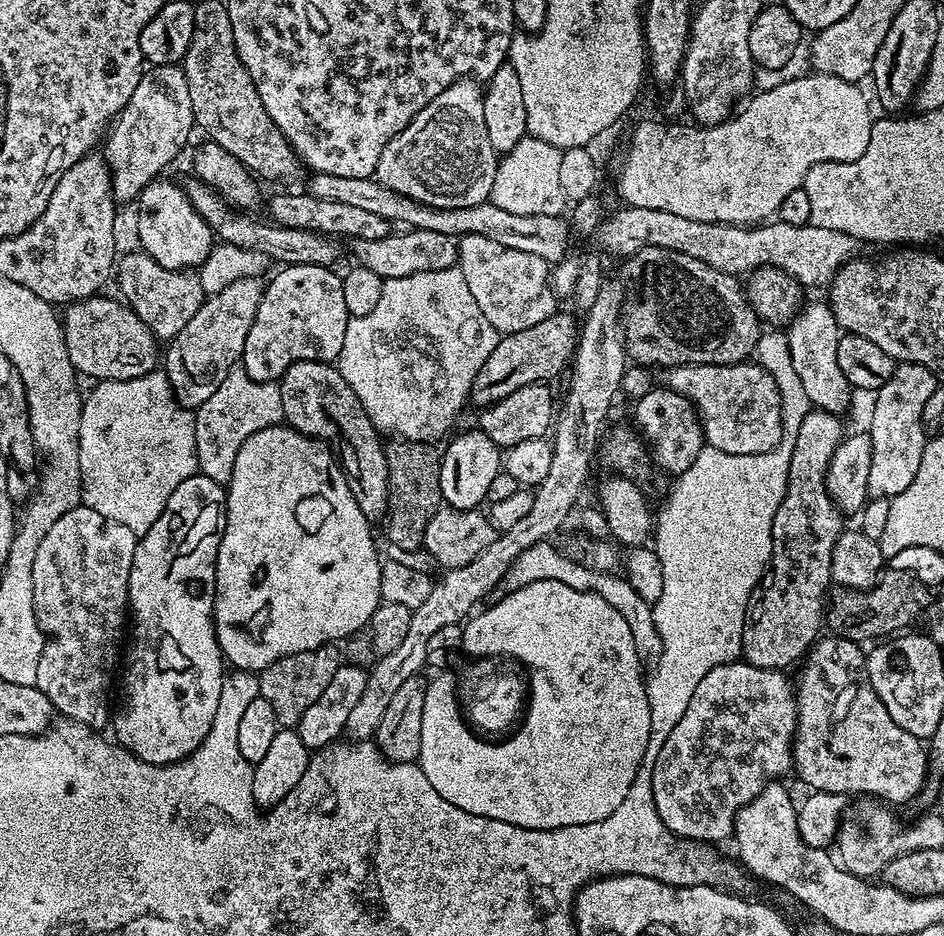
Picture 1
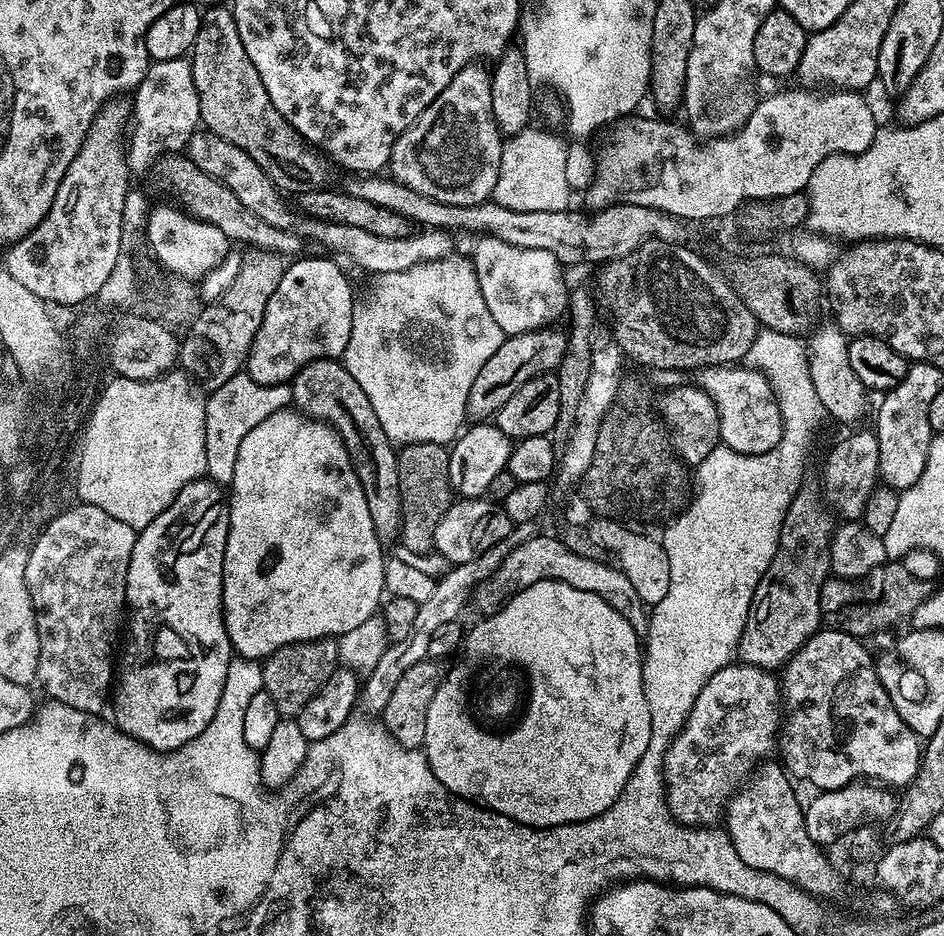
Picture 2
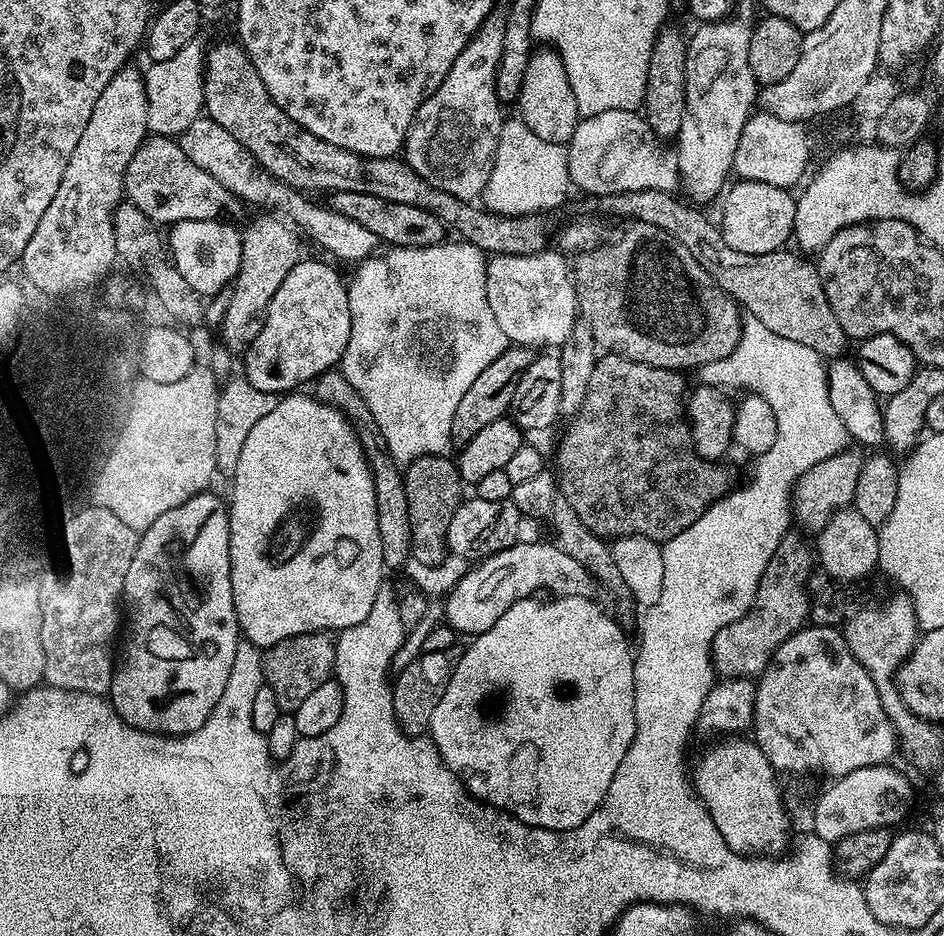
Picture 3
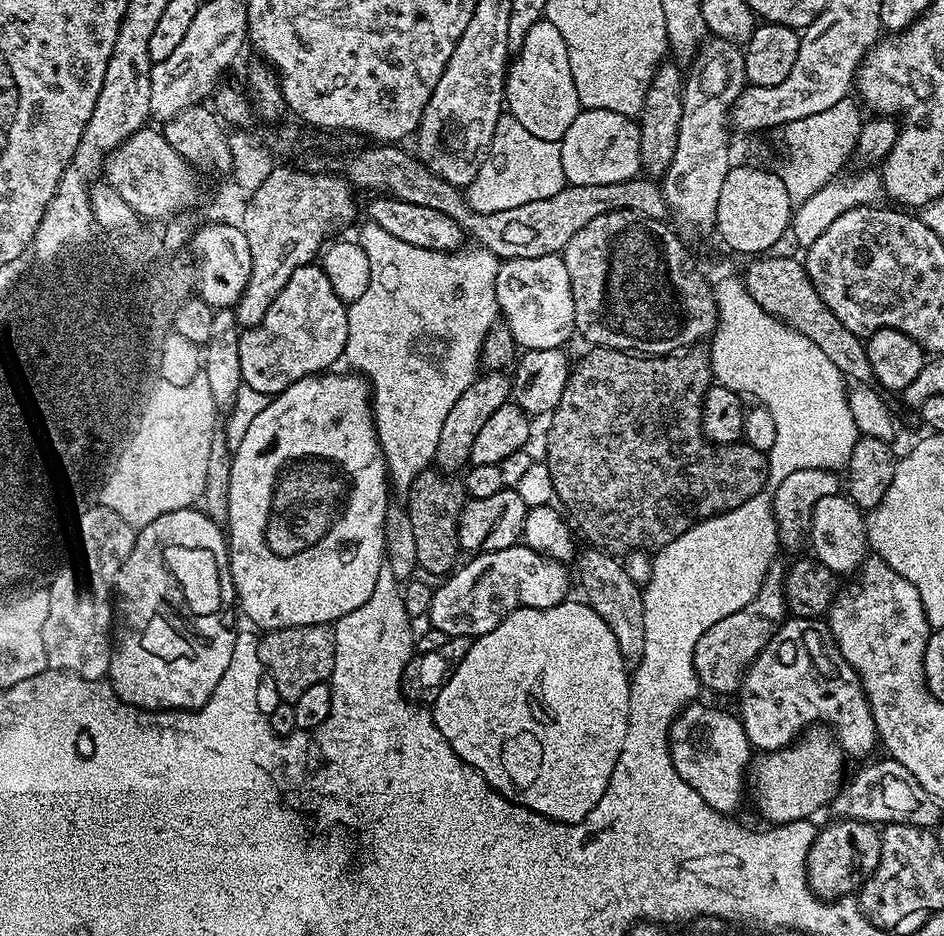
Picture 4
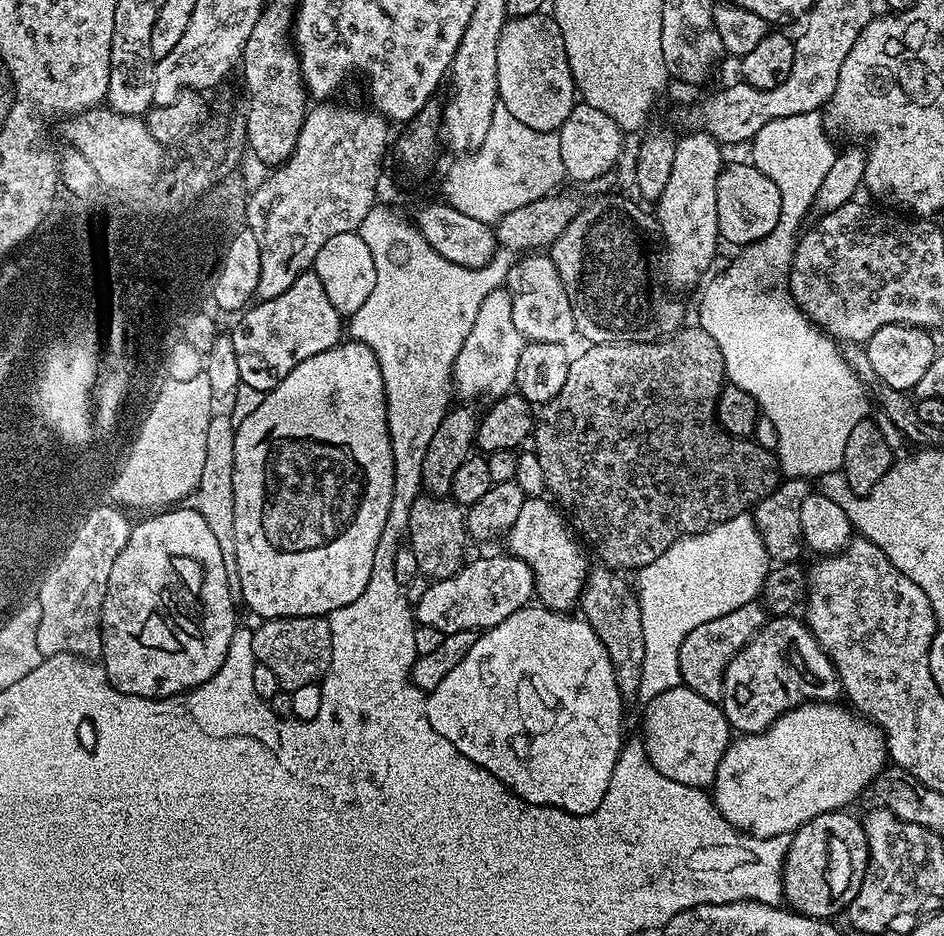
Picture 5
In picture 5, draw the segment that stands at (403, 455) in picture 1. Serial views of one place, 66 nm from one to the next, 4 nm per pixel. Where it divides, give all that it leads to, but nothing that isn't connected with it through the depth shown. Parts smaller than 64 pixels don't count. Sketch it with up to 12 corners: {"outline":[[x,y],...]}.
{"outline":[[417,495],[407,543],[419,575],[435,582],[466,563],[465,509]]}

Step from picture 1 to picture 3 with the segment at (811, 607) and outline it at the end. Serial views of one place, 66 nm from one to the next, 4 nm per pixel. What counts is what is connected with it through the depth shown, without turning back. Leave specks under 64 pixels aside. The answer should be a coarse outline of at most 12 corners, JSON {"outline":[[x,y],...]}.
{"outline":[[786,532],[750,611],[712,643],[712,663],[753,673],[809,623],[809,537]]}

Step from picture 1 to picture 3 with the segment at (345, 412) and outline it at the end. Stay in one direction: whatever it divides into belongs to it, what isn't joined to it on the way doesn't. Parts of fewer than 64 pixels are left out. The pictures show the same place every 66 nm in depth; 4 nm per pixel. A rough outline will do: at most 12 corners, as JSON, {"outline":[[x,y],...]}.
{"outline":[[343,372],[316,377],[316,399],[356,429],[372,466],[384,567],[412,555],[401,469]]}

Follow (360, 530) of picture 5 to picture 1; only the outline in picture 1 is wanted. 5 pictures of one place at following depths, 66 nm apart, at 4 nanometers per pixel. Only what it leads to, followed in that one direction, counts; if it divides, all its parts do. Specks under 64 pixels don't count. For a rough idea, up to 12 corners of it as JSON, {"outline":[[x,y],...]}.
{"outline":[[292,426],[227,483],[216,640],[233,669],[355,637],[382,556]]}

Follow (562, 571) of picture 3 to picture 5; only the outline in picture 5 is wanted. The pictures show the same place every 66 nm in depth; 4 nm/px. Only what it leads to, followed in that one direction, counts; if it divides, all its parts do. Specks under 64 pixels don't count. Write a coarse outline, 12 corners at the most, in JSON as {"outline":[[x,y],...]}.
{"outline":[[517,556],[465,563],[429,583],[417,625],[452,636],[529,607],[536,590]]}

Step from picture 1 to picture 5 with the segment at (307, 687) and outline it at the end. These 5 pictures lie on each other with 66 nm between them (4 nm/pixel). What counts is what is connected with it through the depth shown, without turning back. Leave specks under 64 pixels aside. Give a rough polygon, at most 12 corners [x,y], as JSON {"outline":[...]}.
{"outline":[[325,617],[266,620],[256,663],[281,689],[323,681],[332,661]]}

